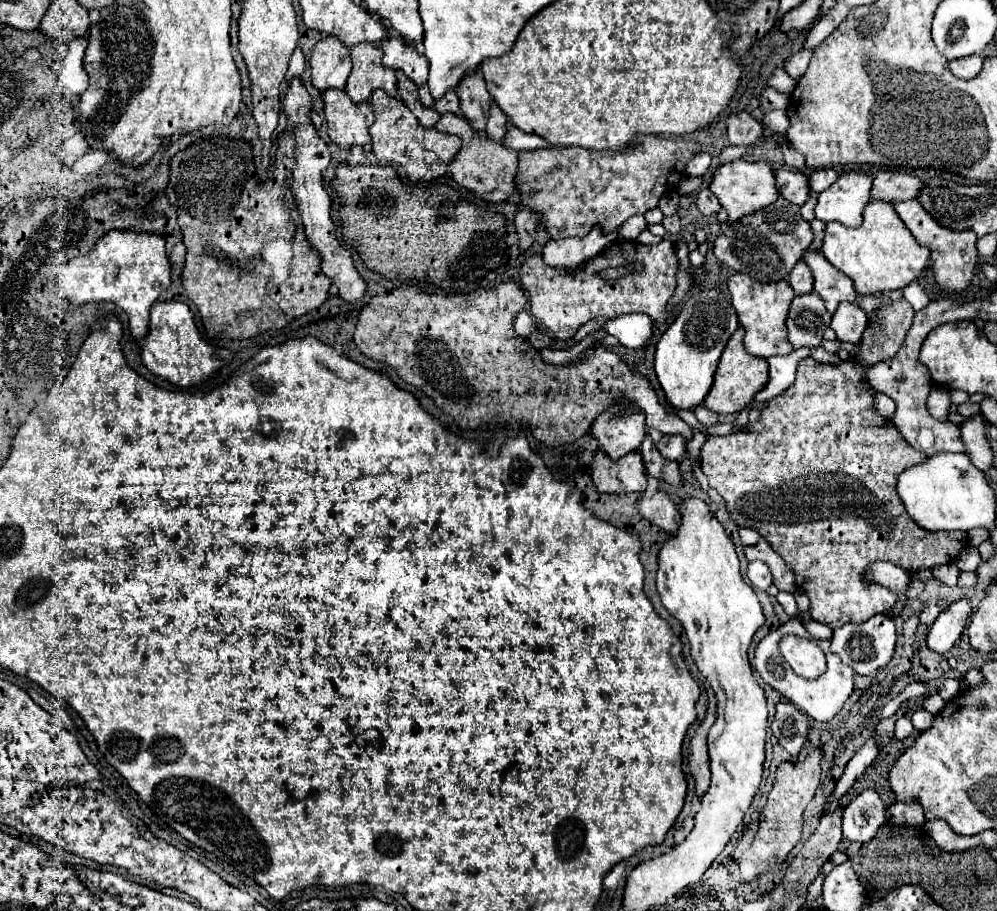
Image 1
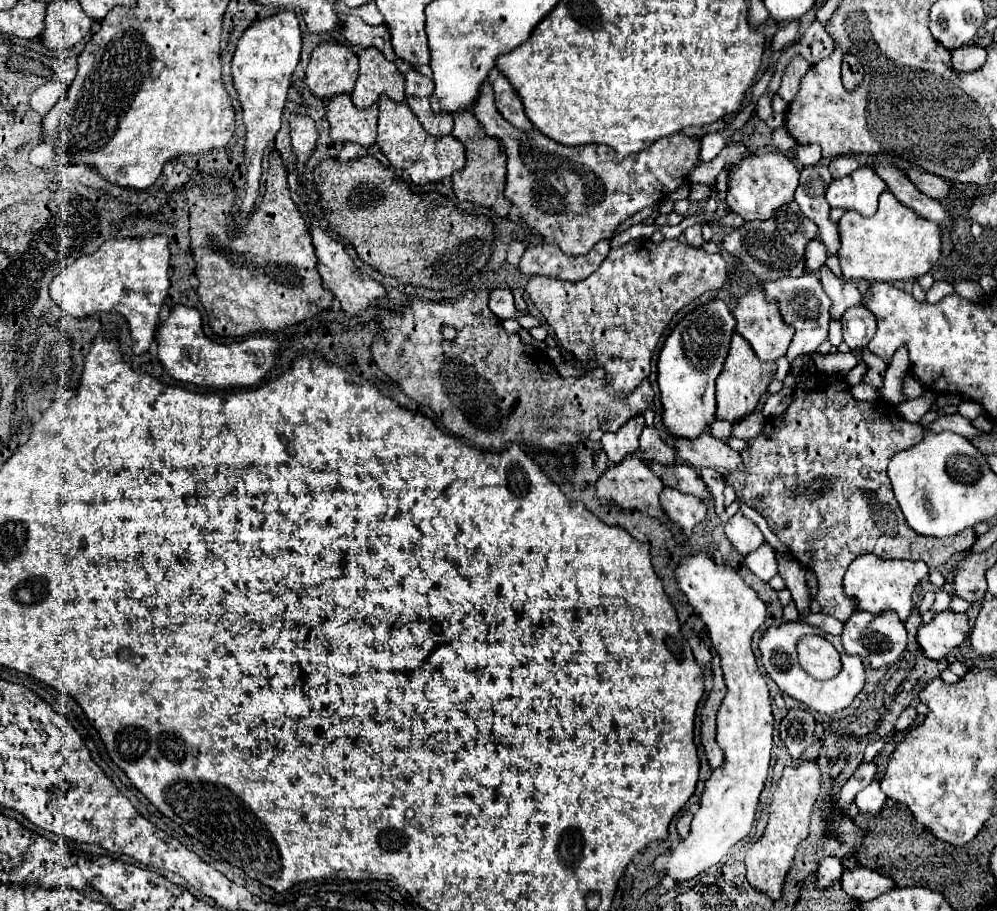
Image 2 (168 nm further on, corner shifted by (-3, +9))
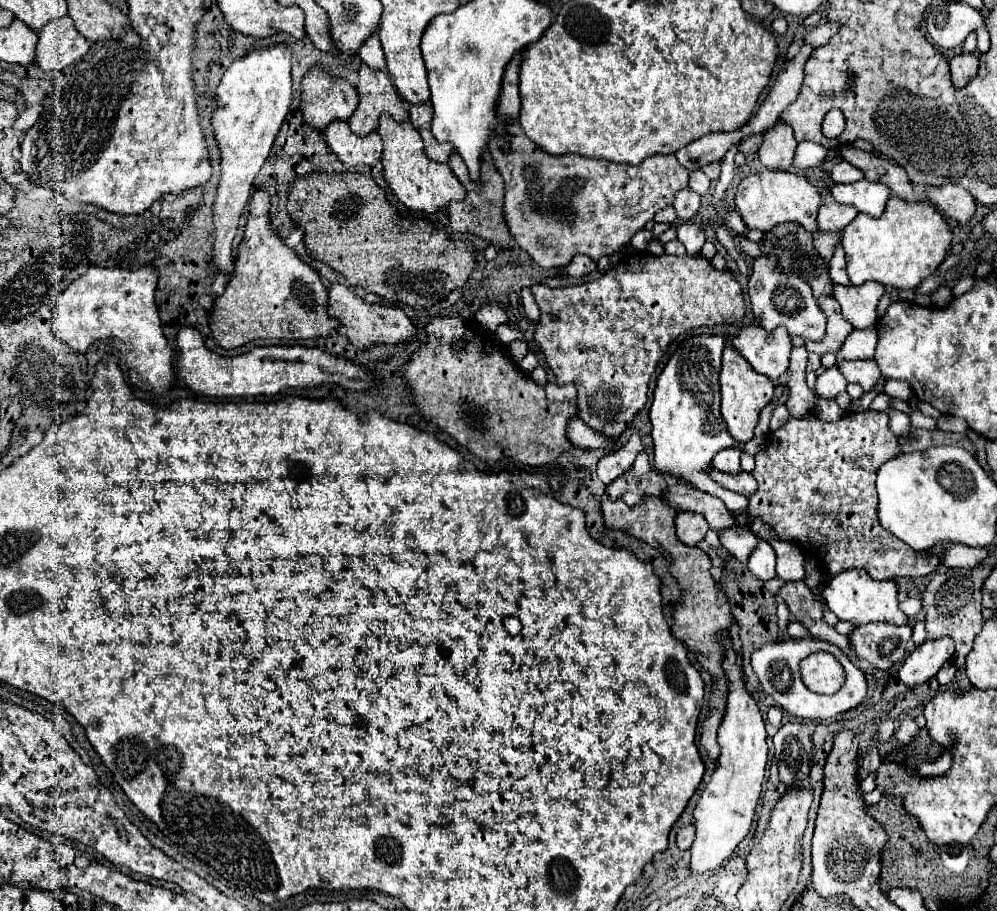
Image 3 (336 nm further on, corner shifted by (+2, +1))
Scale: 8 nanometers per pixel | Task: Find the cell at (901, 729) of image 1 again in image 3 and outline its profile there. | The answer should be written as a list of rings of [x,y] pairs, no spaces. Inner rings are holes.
[[[905,719],[901,725],[899,725],[899,729],[895,731],[895,737],[899,739],[899,741],[903,741],[905,745],[911,745],[913,743],[913,739],[915,739],[915,735],[917,735],[917,731],[919,731],[919,727],[917,727],[917,723],[915,723],[915,719]]]

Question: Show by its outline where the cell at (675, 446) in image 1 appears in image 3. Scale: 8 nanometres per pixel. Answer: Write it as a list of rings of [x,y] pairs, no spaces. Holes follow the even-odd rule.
[[[641,451],[635,459],[633,469],[623,475],[623,479],[617,479],[617,483],[611,483],[607,487],[609,499],[623,499],[629,507],[641,505],[645,497],[663,497],[667,491],[667,483],[663,475],[659,475],[651,463],[645,451]]]

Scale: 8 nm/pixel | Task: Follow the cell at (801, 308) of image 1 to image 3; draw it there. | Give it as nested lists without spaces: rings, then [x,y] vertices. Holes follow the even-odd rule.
[[[759,255],[753,259],[753,273],[749,277],[749,297],[755,317],[767,331],[773,331],[783,325],[787,327],[791,337],[803,337],[811,341],[821,339],[827,319],[823,311],[819,311],[819,303],[815,301],[811,287],[791,273],[781,273],[777,269],[777,259],[779,255]]]

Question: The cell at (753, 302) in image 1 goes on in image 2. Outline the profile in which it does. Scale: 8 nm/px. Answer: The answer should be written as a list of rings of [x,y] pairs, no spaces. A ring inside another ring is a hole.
[[[762,283],[750,287],[744,297],[738,301],[738,307],[732,311],[738,325],[736,325],[736,331],[750,343],[750,347],[754,349],[754,353],[762,359],[762,361],[776,361],[778,357],[786,355],[786,349],[794,337],[794,331],[792,327],[788,327],[780,315],[780,309],[778,309],[778,303],[776,301],[766,301],[766,295],[764,295],[764,289],[762,289]]]

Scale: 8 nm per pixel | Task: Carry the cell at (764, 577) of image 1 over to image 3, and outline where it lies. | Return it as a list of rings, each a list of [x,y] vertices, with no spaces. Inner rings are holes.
[[[759,541],[757,549],[749,557],[749,571],[761,581],[769,581],[775,577],[775,549],[767,541]]]

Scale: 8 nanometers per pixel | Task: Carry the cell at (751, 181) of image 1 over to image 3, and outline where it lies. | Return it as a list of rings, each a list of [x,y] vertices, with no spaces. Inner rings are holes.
[[[765,169],[763,173],[749,175],[747,179],[743,179],[743,183],[737,189],[735,205],[749,229],[771,231],[779,223],[797,223],[811,233],[819,231],[819,225],[817,225],[817,211],[821,205],[819,189],[805,177],[789,171],[783,173],[783,171]]]

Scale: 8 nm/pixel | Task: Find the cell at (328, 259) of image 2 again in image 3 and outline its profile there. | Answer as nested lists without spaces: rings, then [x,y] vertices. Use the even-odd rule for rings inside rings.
[[[339,283],[331,285],[329,291],[329,315],[335,317],[343,327],[347,327],[349,341],[359,349],[367,349],[373,345],[403,345],[417,335],[413,321],[403,313],[403,309],[365,303],[349,287]]]

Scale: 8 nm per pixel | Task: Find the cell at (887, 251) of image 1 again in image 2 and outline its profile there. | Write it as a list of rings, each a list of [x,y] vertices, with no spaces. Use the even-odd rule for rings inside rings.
[[[888,189],[880,195],[878,211],[872,217],[846,211],[838,221],[838,231],[838,261],[846,279],[910,281],[928,273],[940,257],[940,229],[904,207]]]

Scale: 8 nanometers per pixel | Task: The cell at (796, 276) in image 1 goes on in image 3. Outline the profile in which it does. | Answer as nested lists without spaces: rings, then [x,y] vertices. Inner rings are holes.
[[[819,231],[815,233],[815,249],[823,257],[823,261],[829,261],[835,253],[835,247],[839,245],[841,231]]]

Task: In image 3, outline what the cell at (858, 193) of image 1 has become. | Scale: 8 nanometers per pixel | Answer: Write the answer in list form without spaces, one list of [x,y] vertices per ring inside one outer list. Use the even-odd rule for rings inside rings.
[[[861,179],[859,183],[835,185],[833,197],[839,203],[855,205],[861,213],[881,217],[887,207],[887,199],[891,197],[891,189],[885,183],[873,183],[873,181]]]

